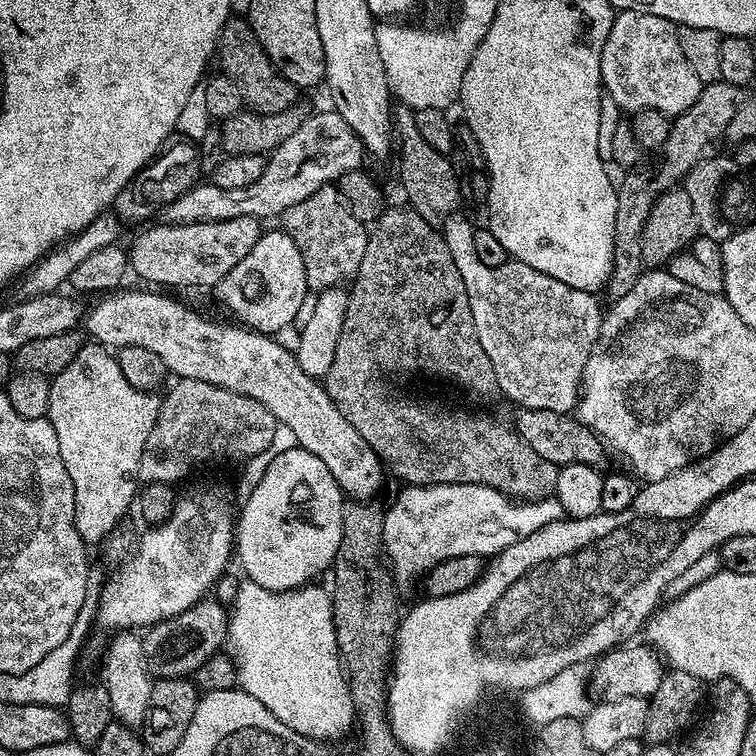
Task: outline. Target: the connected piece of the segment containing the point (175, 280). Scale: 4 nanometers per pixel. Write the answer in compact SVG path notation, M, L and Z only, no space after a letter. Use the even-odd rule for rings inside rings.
M242 216L240 218L230 218L229 220L211 220L210 222L202 222L201 224L170 224L167 222L160 222L160 225L158 225L157 228L145 227L143 230L140 230L140 231L145 230L145 232L138 233L136 236L136 241L134 241L133 244L130 244L130 247L128 248L128 262L129 262L131 271L135 273L135 275L137 272L137 274L140 275L142 279L149 280L149 282L152 283L149 285L152 285L152 286L162 286L158 284L165 284L165 286L168 287L165 289L168 289L168 290L176 290L172 288L208 288L208 287L209 287L208 289L211 289L213 286L219 284L222 278L226 278L226 274L230 274L230 270L234 270L234 266L238 266L238 262L242 262L242 258L246 258L246 254L250 254L250 250L254 247L254 245L256 245L256 243L258 242L258 238L260 237L260 235L262 235L262 227L260 228L260 224L261 224L261 221L257 219L257 217L255 216Z

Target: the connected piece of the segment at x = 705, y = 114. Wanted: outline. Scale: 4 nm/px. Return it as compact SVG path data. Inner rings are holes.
M718 79L713 82L713 84L705 84L701 87L701 90L698 95L694 97L691 101L692 104L688 109L685 110L684 113L681 114L680 117L675 117L672 120L672 125L670 126L670 134L666 138L666 142L662 142L662 146L660 148L655 149L652 161L649 159L647 162L641 163L639 166L625 171L623 173L624 177L621 180L618 180L618 187L616 189L616 209L614 210L614 258L612 259L612 269L610 270L610 274L608 275L608 282L606 285L606 292L609 292L609 297L615 298L617 296L621 296L622 294L626 294L629 290L634 287L634 282L638 282L638 278L643 276L646 271L646 265L642 260L642 226L646 226L646 218L650 214L650 210L654 206L654 202L657 200L663 192L665 192L668 188L677 187L683 181L684 177L688 175L690 170L694 170L694 166L698 166L698 162L700 160L709 160L710 157L717 155L721 151L720 143L724 140L724 135L728 132L728 126L736 120L736 111L738 110L738 106L740 105L742 99L742 92L737 85L728 84L726 81Z

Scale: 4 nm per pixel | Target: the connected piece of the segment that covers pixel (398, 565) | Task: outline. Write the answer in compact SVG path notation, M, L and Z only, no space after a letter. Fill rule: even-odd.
M413 484L401 487L396 501L388 504L382 526L383 551L390 561L390 569L399 573L400 585L410 586L419 581L425 572L446 558L474 554L485 558L495 558L502 550L530 538L534 530L542 530L555 520L565 519L564 507L555 498L535 502L517 502L511 496L504 496L498 490L481 484Z

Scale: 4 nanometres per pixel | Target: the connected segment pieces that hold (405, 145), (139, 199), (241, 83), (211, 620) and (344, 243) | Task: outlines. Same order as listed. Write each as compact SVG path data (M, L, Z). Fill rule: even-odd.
M397 103L394 108L394 132L398 137L399 148L401 144L400 184L408 195L407 203L415 212L422 214L426 222L437 226L443 225L446 217L453 212L461 211L461 177L460 180L456 177L456 172L448 161L449 157L445 153L434 150L434 146L430 146L422 138L422 134L418 134L415 111L401 103Z
M173 139L165 144L153 156L151 162L120 191L114 205L115 215L119 216L125 225L140 223L143 225L148 222L143 220L148 220L151 216L159 217L168 205L173 204L191 188L195 188L201 176L200 152L197 145L191 140Z
M230 18L224 23L224 29L220 31L218 45L218 61L222 67L223 75L228 76L230 82L238 86L243 103L251 111L267 118L275 112L284 112L296 100L298 89L291 84L285 76L280 75L270 62L270 58L258 42L254 30L248 25L247 19Z
M205 598L182 614L151 625L142 636L148 671L156 678L191 677L211 656L217 655L225 647L229 619L229 609L219 599Z
M335 183L323 184L306 202L298 202L298 206L285 210L283 220L283 231L294 238L294 246L298 246L302 254L308 286L313 293L343 285L355 277L362 254L366 254L369 229L354 218Z

